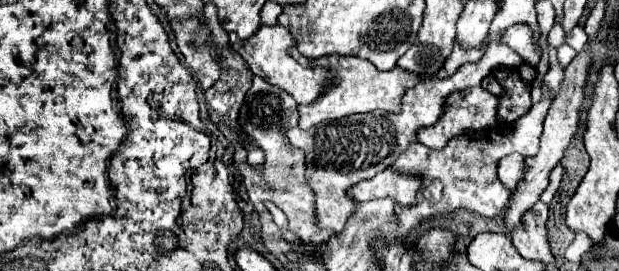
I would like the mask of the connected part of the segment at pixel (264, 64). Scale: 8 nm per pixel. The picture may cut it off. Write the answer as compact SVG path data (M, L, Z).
M262 25L246 41L238 39L234 33L230 33L228 37L230 37L232 49L240 53L240 57L248 63L248 67L252 69L254 75L260 75L266 83L276 85L276 87L288 91L300 105L308 105L314 99L318 99L318 95L332 83L330 71L326 71L322 67L302 67L292 55L288 55L288 49L296 47L296 39L282 25L274 25L274 27Z

